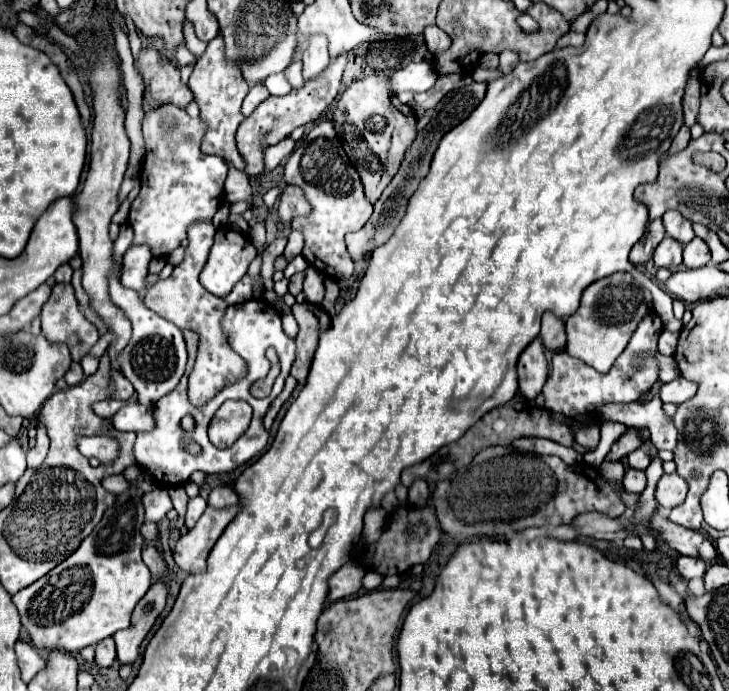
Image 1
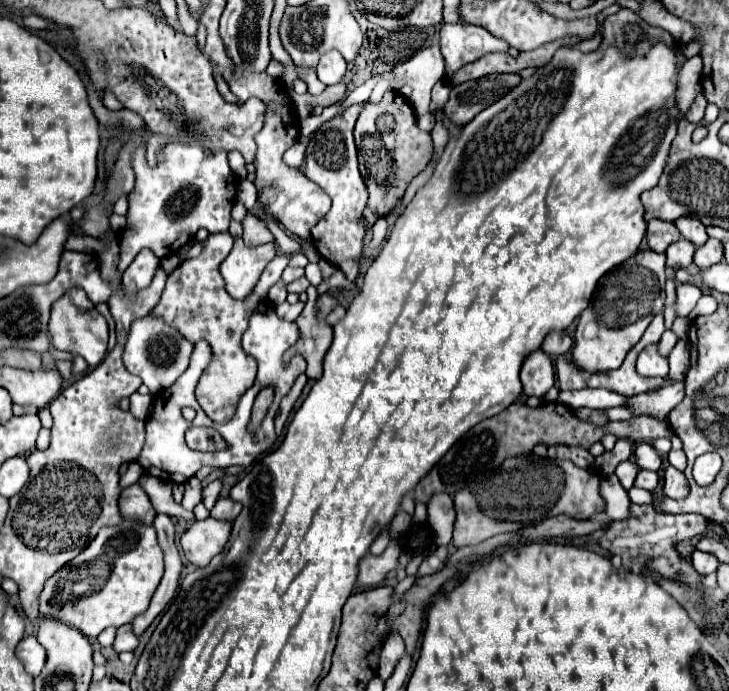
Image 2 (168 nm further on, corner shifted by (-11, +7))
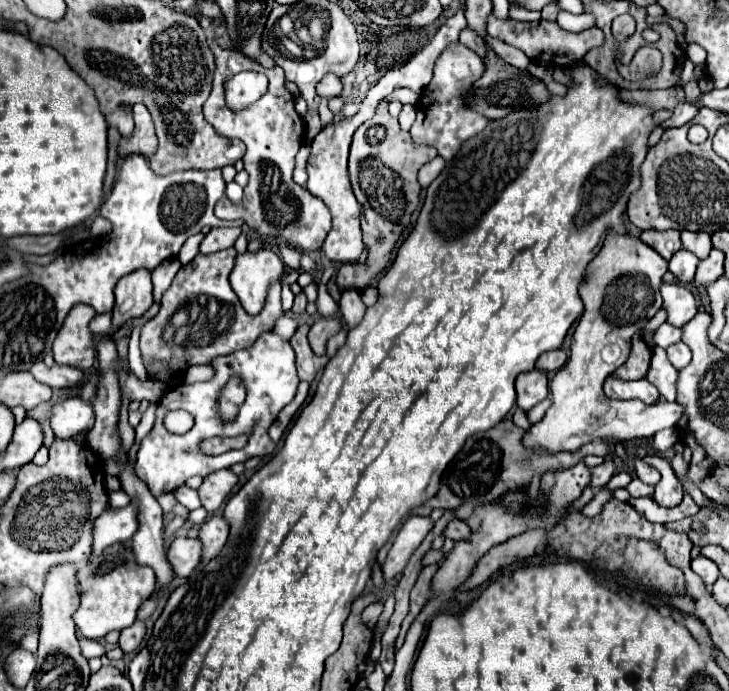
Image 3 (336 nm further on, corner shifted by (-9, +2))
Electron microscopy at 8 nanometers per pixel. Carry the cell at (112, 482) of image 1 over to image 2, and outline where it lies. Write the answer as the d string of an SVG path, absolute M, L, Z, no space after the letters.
M142 474L138 484L144 488L144 492L150 496L150 500L154 502L154 508L158 512L164 512L168 516L180 516L182 508L180 504L176 504L172 500L172 484L166 484L162 480L156 480L148 474Z

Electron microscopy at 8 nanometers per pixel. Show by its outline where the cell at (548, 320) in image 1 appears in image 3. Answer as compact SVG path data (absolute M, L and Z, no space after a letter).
M556 349L556 351L542 353L542 357L538 357L536 361L536 369L550 373L550 371L558 371L560 367L564 367L564 363L566 363L566 353L562 349Z

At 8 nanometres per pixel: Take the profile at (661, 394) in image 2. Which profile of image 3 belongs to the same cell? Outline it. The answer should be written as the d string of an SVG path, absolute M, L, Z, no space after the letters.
M632 233L606 235L600 253L590 261L580 285L584 313L572 335L572 355L550 381L552 407L542 421L524 433L522 445L528 449L544 449L548 453L578 451L594 439L648 439L662 429L676 427L684 413L684 405L678 405L676 401L644 405L638 399L608 399L603 391L604 379L628 359L632 335L638 329L644 329L648 319L652 319L662 307L658 287L662 285L662 275L666 271L668 261L642 243L640 237Z

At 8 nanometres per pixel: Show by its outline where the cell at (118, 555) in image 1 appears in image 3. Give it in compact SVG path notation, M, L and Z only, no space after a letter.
M120 543L108 547L94 563L84 565L78 575L82 583L82 603L74 613L74 623L88 639L100 639L112 629L130 627L140 603L146 601L156 587L154 569L136 565L132 551L124 549Z

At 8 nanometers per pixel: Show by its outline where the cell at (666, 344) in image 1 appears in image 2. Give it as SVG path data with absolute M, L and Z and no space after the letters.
M666 330L666 332L662 334L660 342L658 342L658 348L660 348L660 352L662 352L664 356L668 356L670 350L676 346L676 342L678 342L678 336L676 336L672 330Z

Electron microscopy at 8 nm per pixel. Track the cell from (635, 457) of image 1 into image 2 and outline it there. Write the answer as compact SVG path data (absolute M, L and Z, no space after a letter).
M646 442L636 444L634 456L636 456L638 468L646 468L646 470L658 470L660 468L660 456L658 456L658 452L650 444L646 444Z

